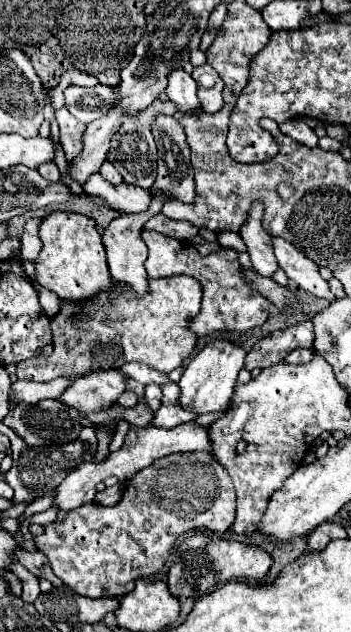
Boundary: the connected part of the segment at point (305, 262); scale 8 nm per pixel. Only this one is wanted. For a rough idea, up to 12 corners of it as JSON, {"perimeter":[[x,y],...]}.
{"perimeter":[[281,237],[273,239],[279,267],[301,289],[333,303],[319,267]]}

